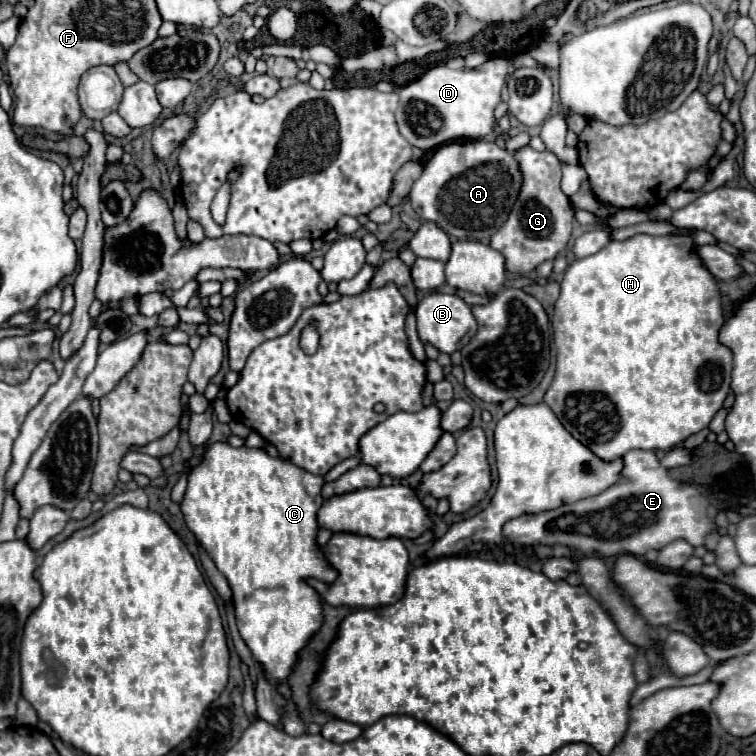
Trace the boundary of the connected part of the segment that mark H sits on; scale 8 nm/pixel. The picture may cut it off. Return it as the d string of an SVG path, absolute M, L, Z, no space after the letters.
M635 234L623 242L613 240L601 252L591 254L587 258L575 260L563 276L561 294L555 302L553 312L553 332L557 344L557 364L555 376L545 392L545 404L555 412L561 424L585 446L589 446L597 456L603 460L617 460L625 456L629 450L671 450L679 446L691 434L707 428L713 414L723 406L729 390L731 390L731 370L733 370L733 354L731 350L719 342L719 330L725 322L721 292L717 288L715 276L705 268L703 260L697 254L697 244L689 236L669 234L669 236L649 236L649 234Z

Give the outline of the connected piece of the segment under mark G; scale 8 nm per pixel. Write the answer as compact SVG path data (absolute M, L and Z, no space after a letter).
M529 146L513 152L519 162L519 170L523 174L523 184L519 196L511 208L505 224L491 236L491 248L505 256L505 266L509 272L529 274L541 262L553 260L569 242L571 224L573 224L573 208L569 198L561 192L561 166L553 152L537 152Z

